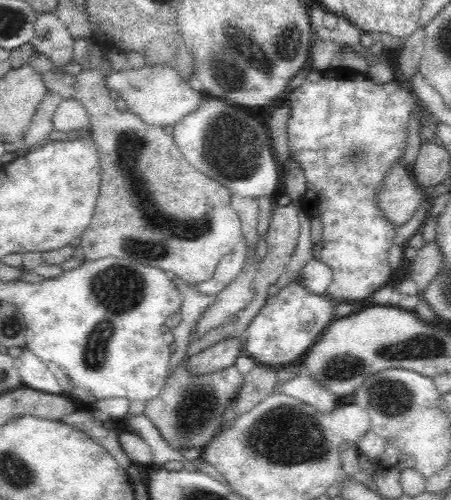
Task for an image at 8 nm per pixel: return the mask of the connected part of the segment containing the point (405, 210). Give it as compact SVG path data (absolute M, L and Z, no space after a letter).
M400 158L397 164L393 164L377 194L377 207L383 209L385 217L395 227L413 218L425 198L423 188L413 181L413 176L409 171L405 171L399 161Z

